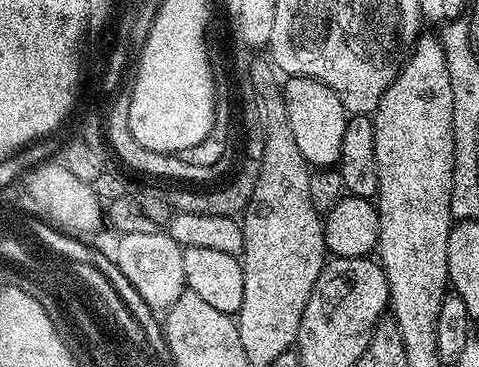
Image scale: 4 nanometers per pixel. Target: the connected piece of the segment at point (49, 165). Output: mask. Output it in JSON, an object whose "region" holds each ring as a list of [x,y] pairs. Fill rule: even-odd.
{"region":[[[51,161],[34,168],[32,174],[25,178],[24,197],[27,210],[37,214],[38,218],[92,245],[96,241],[96,233],[106,225],[106,213],[101,199],[96,197],[93,184],[84,183],[74,177],[72,172],[55,166]],[[70,197],[72,209],[76,215],[70,215]]]}

